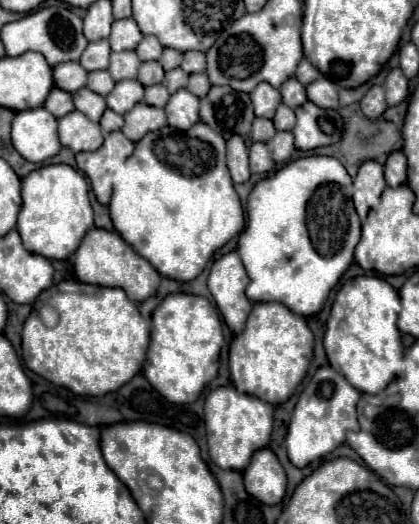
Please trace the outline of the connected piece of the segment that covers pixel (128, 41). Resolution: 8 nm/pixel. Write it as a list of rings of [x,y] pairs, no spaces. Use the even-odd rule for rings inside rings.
[[[123,18],[115,20],[111,34],[109,34],[109,44],[113,52],[123,52],[123,50],[135,50],[135,46],[141,42],[143,34],[133,18]]]

